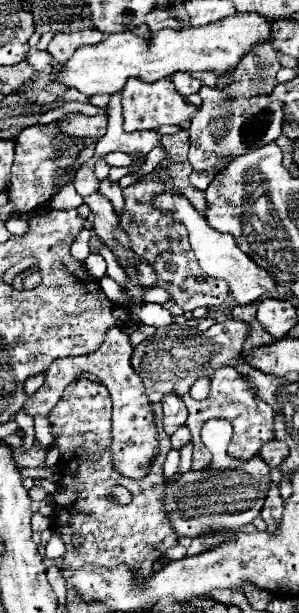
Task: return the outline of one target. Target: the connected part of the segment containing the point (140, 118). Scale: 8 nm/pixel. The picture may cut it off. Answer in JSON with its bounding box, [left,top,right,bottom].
[120,77,196,131]

